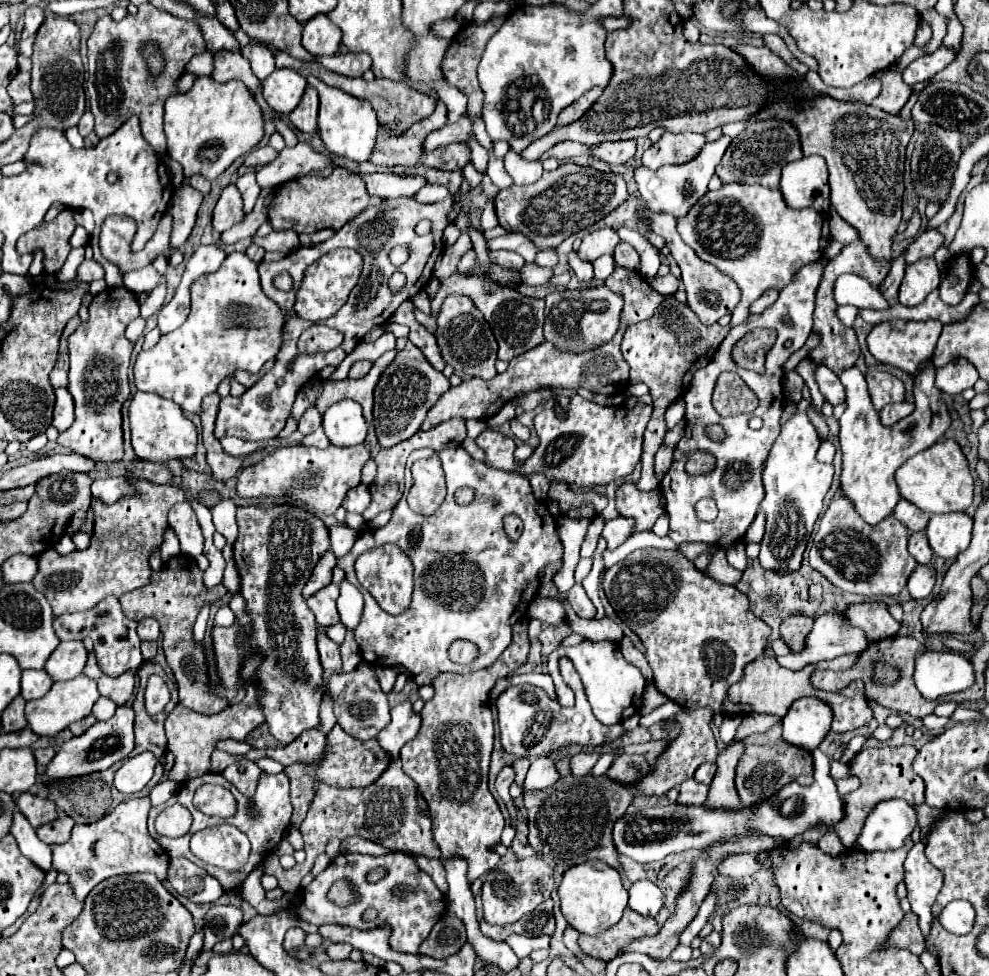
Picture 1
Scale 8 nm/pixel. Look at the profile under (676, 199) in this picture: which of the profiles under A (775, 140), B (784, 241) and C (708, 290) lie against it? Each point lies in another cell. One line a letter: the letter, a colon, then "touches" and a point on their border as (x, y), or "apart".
A: touches (722, 155)
B: touches (692, 205)
C: touches (659, 213)

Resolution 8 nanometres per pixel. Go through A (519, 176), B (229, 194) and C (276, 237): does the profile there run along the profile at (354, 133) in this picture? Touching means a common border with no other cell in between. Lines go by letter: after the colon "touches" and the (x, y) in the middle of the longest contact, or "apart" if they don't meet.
A: apart
B: apart
C: apart

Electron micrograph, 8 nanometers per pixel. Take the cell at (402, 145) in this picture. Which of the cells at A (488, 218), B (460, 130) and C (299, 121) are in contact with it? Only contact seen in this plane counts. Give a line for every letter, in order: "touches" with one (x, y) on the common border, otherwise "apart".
A: apart
B: touches (427, 134)
C: apart

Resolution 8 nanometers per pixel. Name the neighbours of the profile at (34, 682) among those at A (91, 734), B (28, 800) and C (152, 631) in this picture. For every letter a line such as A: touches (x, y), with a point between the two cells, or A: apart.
A: apart
B: apart
C: apart

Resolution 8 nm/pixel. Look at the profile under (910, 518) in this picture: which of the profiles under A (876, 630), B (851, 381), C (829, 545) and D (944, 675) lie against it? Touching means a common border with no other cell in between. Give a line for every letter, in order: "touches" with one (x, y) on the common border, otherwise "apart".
A: apart
B: touches (896, 505)
C: touches (901, 522)
D: apart

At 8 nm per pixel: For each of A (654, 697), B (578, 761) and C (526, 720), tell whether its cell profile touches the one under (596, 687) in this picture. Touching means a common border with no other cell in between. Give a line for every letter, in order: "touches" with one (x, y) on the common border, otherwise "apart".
A: touches (643, 697)
B: apart
C: touches (585, 691)

